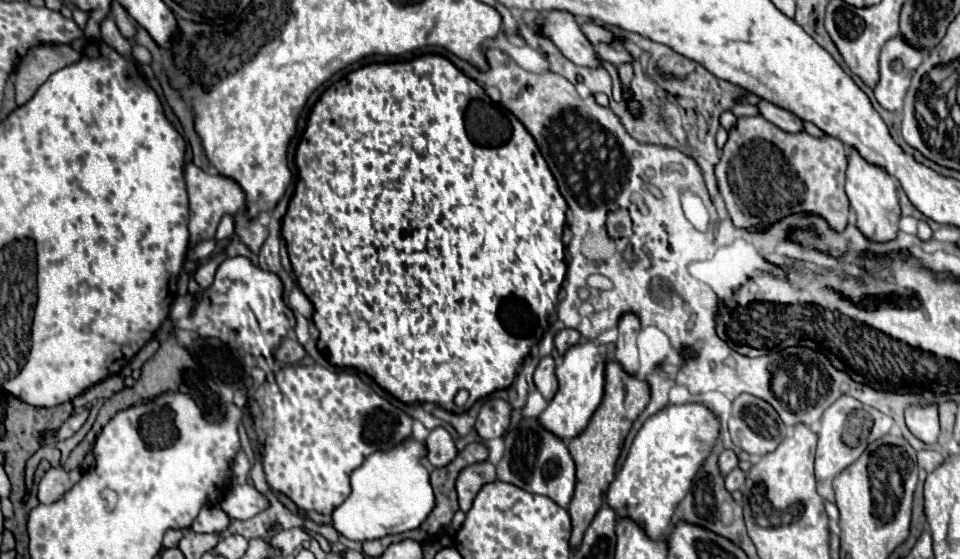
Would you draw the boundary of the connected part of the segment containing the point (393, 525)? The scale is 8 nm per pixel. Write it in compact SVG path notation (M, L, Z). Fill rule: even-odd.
M407 438L405 442L401 442L399 446L387 450L387 452L375 452L375 454L367 456L365 462L351 474L353 492L341 506L337 506L333 510L333 528L349 540L365 542L365 540L383 538L387 534L401 534L401 532L421 526L421 522L427 518L427 514L435 506L435 496L433 496L433 490L429 484L429 470L425 466L421 466L421 462L419 462L419 458L423 458L423 456L425 456L425 446L415 442L413 438Z

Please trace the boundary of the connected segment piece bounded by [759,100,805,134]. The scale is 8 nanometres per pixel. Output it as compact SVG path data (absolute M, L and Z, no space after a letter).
M761 100L759 110L761 110L761 116L763 116L763 118L767 118L769 122L773 122L775 126L779 126L779 128L785 130L785 132L797 134L797 132L803 132L803 130L805 130L801 118L797 118L795 114L791 114L791 112L783 110L783 108L767 102L767 100Z

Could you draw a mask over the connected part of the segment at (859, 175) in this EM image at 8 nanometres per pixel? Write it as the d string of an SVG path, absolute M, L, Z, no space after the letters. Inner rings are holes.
M849 148L849 168L847 168L847 182L845 182L845 192L849 196L851 208L857 214L857 228L867 240L873 242L889 242L897 238L899 232L899 220L901 220L901 208L899 208L899 198L897 198L897 184L895 178L889 176L883 168L873 166L865 162L857 150Z

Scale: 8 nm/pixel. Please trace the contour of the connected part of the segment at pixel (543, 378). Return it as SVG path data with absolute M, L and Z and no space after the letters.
M551 356L541 358L537 370L535 370L535 386L545 396L545 400L551 400L557 390L557 378L555 378L555 362Z

